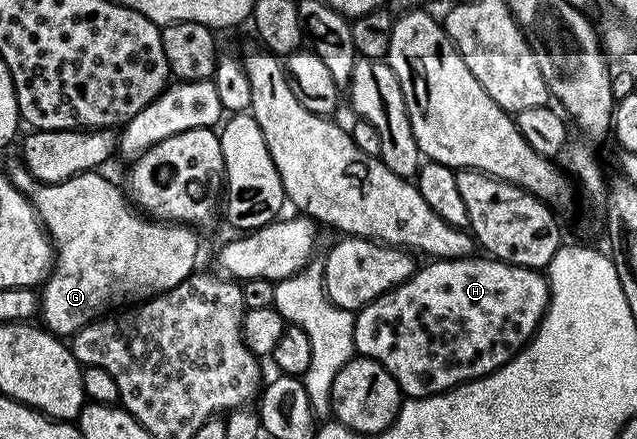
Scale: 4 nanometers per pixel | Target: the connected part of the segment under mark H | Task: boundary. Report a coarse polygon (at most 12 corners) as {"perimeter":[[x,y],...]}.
{"perimeter":[[431,259],[355,313],[408,398],[499,369],[547,313],[540,270]]}

